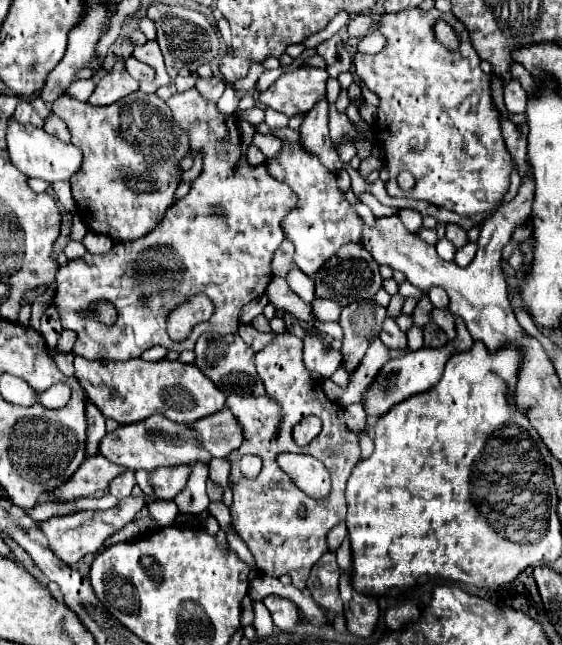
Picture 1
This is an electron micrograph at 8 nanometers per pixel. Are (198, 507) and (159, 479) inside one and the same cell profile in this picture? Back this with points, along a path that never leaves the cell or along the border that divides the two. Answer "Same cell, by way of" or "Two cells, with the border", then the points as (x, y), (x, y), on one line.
Two cells, with the border (173, 501), (173, 499), (175, 499), (175, 497), (186, 487), (186, 484), (188, 484), (188, 480), (191, 474), (190, 465)

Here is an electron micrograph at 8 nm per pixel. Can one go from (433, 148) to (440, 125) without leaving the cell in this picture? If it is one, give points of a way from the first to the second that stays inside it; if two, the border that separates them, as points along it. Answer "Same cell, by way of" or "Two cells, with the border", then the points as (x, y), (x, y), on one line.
Same cell, by way of (439, 137)

